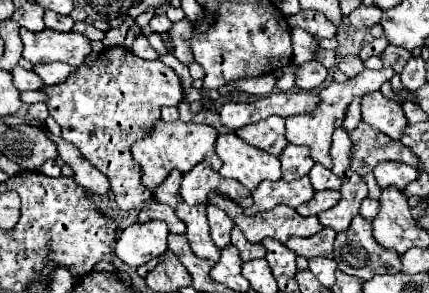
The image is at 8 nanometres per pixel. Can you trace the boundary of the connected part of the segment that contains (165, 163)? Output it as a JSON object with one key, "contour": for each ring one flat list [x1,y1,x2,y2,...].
{"contour":[[158,121,150,137,132,145,132,157,134,161,138,161,142,169,142,185,154,193,154,189,170,175,172,169,188,173,194,165,198,165,204,159,210,163,214,171,218,171,222,167,222,161,220,157,216,157,216,151,214,151,216,137,218,137,218,131,210,125,196,125,196,123,182,123,182,121,176,121,176,123]]}

